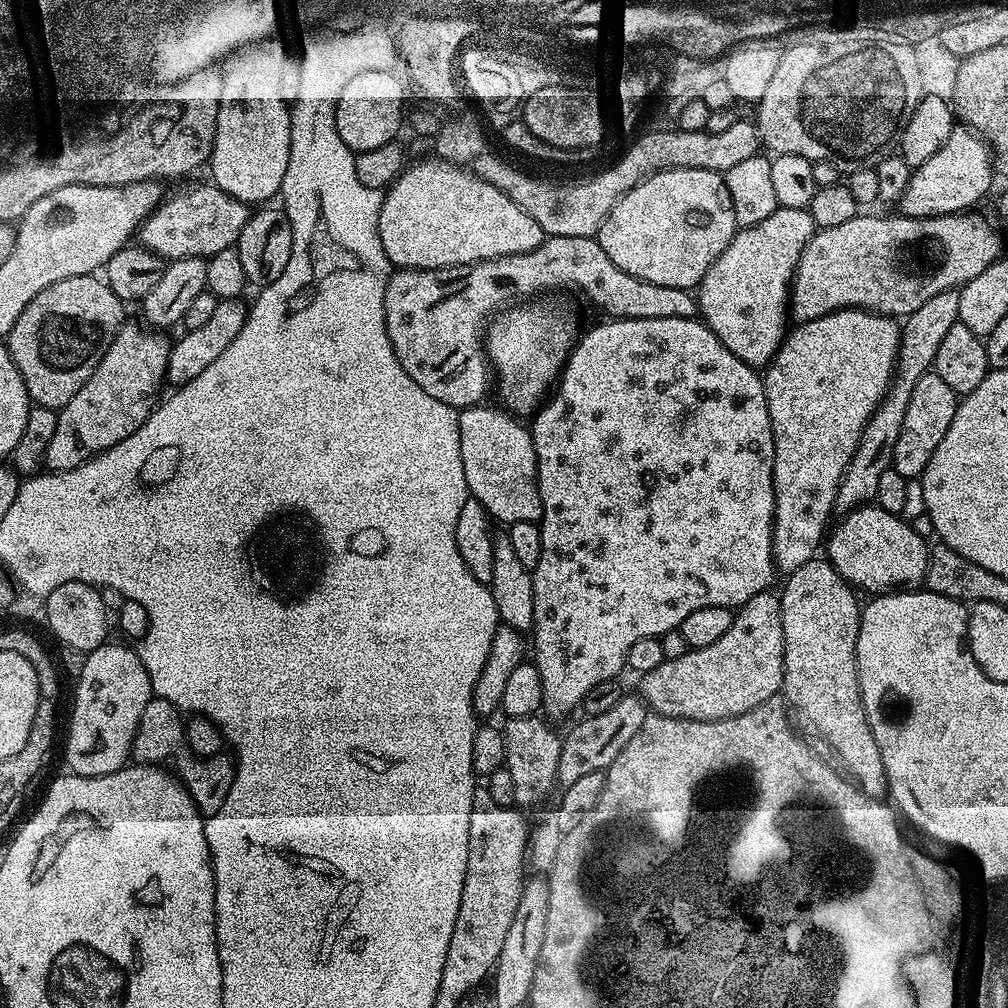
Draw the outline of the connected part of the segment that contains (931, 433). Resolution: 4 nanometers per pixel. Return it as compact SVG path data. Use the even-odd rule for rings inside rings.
M930 370L922 378L918 378L918 386L914 386L914 394L910 394L910 406L906 406L906 418L902 426L902 434L898 434L898 442L892 451L891 468L898 474L909 478L918 478L926 470L926 462L930 462L930 454L946 430L950 430L950 422L954 422L958 394L938 378L935 370Z

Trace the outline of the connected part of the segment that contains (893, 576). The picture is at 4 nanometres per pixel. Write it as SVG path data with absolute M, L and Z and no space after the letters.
M872 502L853 508L851 512L841 515L839 519L840 525L838 525L837 528L835 525L835 527L833 527L826 536L826 552L828 548L826 559L828 563L834 565L834 567L838 570L838 574L844 580L848 581L848 583L852 585L853 589L861 590L860 588L865 588L866 591L872 592L868 594L887 594L889 592L911 592L919 589L921 585L924 584L924 579L926 578L926 566L928 565L928 549L930 544L927 539L919 536L915 530L913 530L911 523L909 523L907 519L901 518L899 515L897 515L897 513L882 510Z

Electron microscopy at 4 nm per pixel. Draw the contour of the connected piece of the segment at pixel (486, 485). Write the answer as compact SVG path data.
M481 402L460 412L460 457L468 495L471 499L482 502L488 515L493 521L500 523L501 520L501 525L507 526L514 522L535 524L544 511L532 433L525 425L524 428L520 425L523 423L519 419L503 411L495 412L486 405L487 403Z

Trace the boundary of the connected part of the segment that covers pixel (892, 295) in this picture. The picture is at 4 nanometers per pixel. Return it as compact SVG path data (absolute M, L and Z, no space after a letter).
M971 211L961 212L955 216L895 215L864 216L864 214L857 214L854 218L850 218L850 222L841 222L838 226L830 226L817 231L812 241L806 246L806 250L802 250L802 258L797 262L796 274L792 277L790 316L793 321L803 322L814 318L822 318L826 314L837 312L840 308L864 308L867 312L881 312L884 316L903 318L910 315L914 310L918 310L918 306L922 306L922 302L926 302L926 298L934 298L934 294L938 294L947 288L959 289L961 286L968 284L970 278L978 278L978 274L982 274L982 270L986 270L986 266L990 266L996 260L1001 259L999 234L991 232L988 228L980 228L976 232L976 220L972 217L973 213Z

